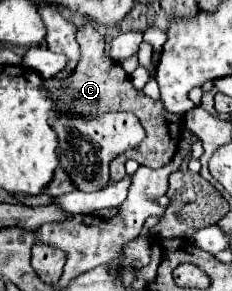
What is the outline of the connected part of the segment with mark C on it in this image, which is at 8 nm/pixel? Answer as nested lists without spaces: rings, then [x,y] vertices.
[[[83,25],[77,29],[77,43],[83,51],[77,69],[73,75],[65,81],[49,79],[45,81],[45,87],[55,95],[57,107],[63,107],[63,111],[75,111],[75,113],[105,113],[105,111],[131,111],[137,115],[145,129],[145,139],[139,147],[125,151],[111,163],[111,181],[121,181],[125,177],[125,161],[135,159],[139,165],[145,165],[149,169],[159,169],[167,165],[173,159],[173,153],[177,151],[177,141],[181,135],[183,119],[181,115],[171,115],[165,111],[161,101],[153,101],[145,97],[143,93],[135,91],[129,83],[129,75],[123,71],[123,67],[107,57],[105,39],[89,25]]]

